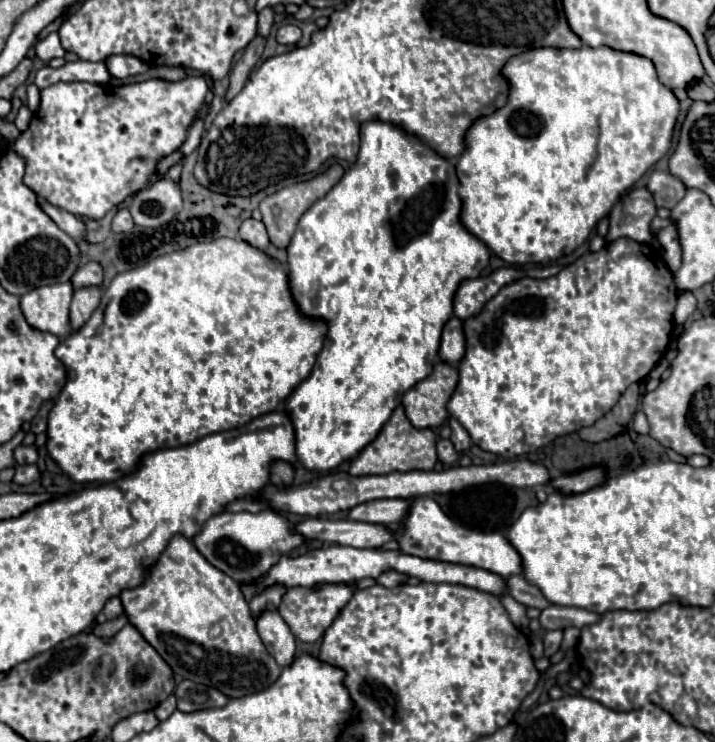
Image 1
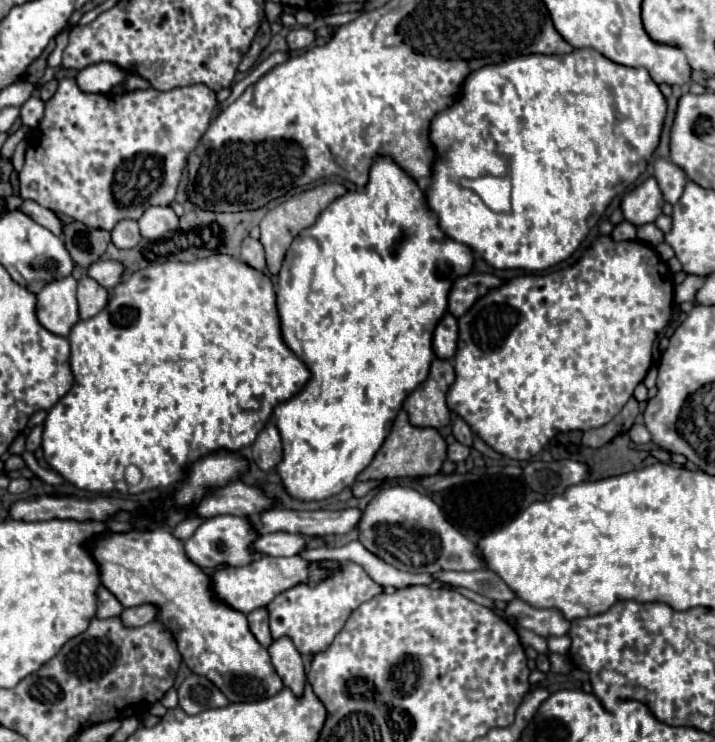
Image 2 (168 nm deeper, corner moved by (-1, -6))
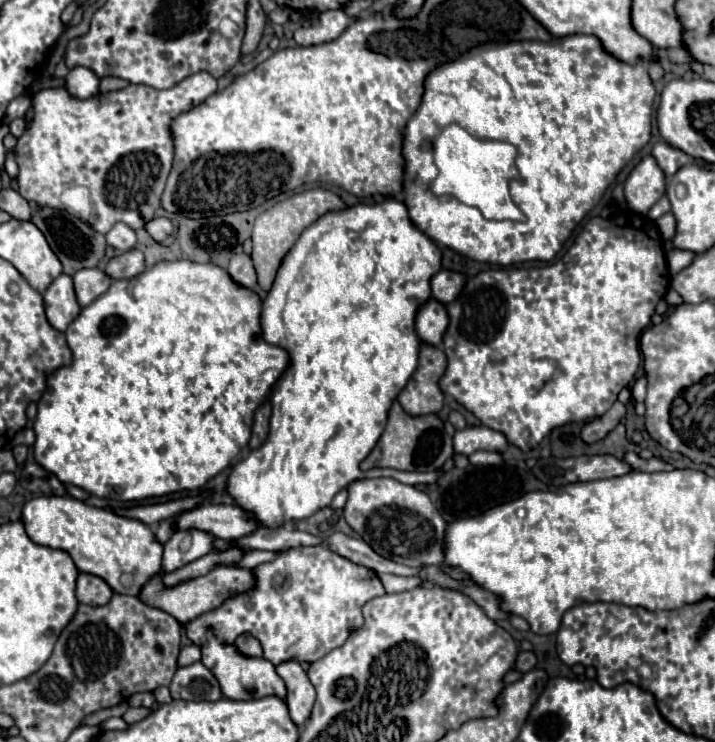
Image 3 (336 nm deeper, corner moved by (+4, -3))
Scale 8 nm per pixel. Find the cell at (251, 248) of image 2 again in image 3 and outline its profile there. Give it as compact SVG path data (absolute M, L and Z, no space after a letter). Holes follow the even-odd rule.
M239 252L231 258L229 262L229 268L227 268L229 276L239 282L241 286L247 286L247 288L253 288L257 284L257 274L255 274L255 268L253 268L253 260L249 254L245 252Z

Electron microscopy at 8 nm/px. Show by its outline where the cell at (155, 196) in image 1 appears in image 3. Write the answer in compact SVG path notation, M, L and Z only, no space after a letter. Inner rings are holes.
M161 216L161 218L153 218L149 220L149 224L145 224L145 232L157 240L157 242L163 242L171 232L173 232L173 224L169 218Z

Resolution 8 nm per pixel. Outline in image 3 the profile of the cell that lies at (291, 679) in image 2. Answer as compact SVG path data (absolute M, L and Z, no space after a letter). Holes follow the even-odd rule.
M285 660L275 666L277 674L283 678L287 686L287 706L293 722L297 726L303 726L303 722L309 718L313 702L315 702L315 692L313 684L309 684L309 678L305 670L299 666L297 660Z

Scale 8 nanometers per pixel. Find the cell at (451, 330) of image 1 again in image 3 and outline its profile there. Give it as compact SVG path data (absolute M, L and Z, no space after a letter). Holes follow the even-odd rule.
M429 300L425 306L419 308L417 320L415 320L415 330L421 342L441 346L441 336L445 334L445 328L449 326L449 316L445 304L437 300Z

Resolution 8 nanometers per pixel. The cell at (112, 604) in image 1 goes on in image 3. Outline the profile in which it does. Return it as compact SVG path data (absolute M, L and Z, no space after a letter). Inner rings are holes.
M79 574L77 578L77 600L87 606L105 606L113 596L113 590L105 580L93 574Z

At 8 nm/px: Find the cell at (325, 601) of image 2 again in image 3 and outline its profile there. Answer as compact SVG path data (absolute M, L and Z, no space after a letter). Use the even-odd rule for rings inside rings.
M291 548L287 552L281 552L273 562L261 564L255 570L257 584L251 592L239 594L235 598L229 598L221 604L221 608L201 614L193 622L187 624L187 636L197 644L203 646L207 642L207 628L213 630L213 634L223 642L235 642L235 638L243 632L251 632L263 646L263 658L267 658L273 664L279 664L283 660L299 660L299 662L313 662L321 656L329 654L333 648L341 646L345 638L349 636L349 628L359 628L363 624L361 606L375 598L383 596L385 588L377 574L365 566L353 564L351 560L323 548ZM285 574L289 578L289 584L285 588L275 586L275 576Z

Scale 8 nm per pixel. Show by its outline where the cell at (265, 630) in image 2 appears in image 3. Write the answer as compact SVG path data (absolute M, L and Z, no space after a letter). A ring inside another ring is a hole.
M249 634L237 636L235 644L237 644L239 652L243 652L245 656L261 656L263 654L261 652L261 644L259 644L259 640L255 636L249 636Z

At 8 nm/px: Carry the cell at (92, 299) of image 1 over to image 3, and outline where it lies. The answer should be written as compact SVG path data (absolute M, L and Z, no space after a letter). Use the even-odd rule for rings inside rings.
M85 268L73 276L75 280L75 294L81 308L89 306L101 294L105 294L111 286L111 278L99 268Z

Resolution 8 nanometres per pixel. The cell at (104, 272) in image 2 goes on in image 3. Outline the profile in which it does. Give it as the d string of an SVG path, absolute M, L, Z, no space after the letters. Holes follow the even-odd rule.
M129 250L129 252L123 252L121 256L113 256L103 266L103 272L113 280L133 278L143 270L145 270L145 260L143 260L143 252L139 250Z

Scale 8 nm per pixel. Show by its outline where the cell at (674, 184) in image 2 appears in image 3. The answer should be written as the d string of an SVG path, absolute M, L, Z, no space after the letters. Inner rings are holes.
M663 140L653 146L651 156L657 160L657 164L659 164L659 168L663 170L665 176L673 176L673 172L677 172L677 170L683 168L685 164L691 164L691 162L693 162L685 152L671 148L671 146L669 146L667 142L663 142Z

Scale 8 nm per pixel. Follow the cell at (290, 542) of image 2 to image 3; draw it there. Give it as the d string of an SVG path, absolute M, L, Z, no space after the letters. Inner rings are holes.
M229 548L229 552L209 552L173 572L167 572L161 576L163 584L167 588L173 588L177 586L179 582L185 582L185 580L193 580L197 576L205 576L205 572L213 570L215 566L229 566L229 564L237 564L247 552L241 552L241 548Z

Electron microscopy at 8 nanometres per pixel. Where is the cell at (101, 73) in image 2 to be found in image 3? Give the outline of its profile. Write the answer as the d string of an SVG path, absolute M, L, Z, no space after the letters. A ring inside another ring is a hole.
M71 68L65 78L65 88L75 98L91 98L99 92L99 76L93 76L89 68Z

